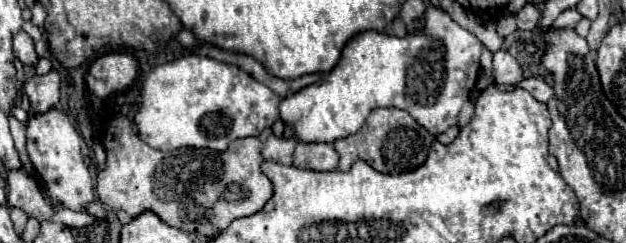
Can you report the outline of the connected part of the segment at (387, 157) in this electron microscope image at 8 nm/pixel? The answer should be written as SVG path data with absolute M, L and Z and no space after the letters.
M374 109L358 133L334 141L334 147L340 155L340 165L338 165L340 171L350 169L350 165L356 159L364 159L376 171L394 175L394 173L402 173L412 167L422 165L426 161L432 141L434 141L434 137L422 125L418 125L406 111L402 111L402 109Z

